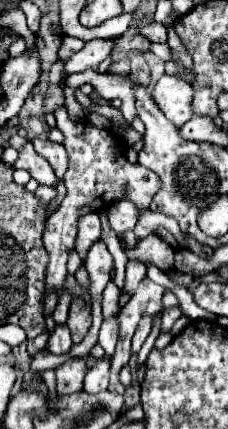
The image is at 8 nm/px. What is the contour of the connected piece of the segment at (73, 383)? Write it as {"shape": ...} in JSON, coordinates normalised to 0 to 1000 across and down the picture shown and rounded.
{"shape":[[[311,834],[285,848],[268,848],[250,862],[250,918],[320,918],[364,904],[364,876],[382,867],[364,834]]]}

